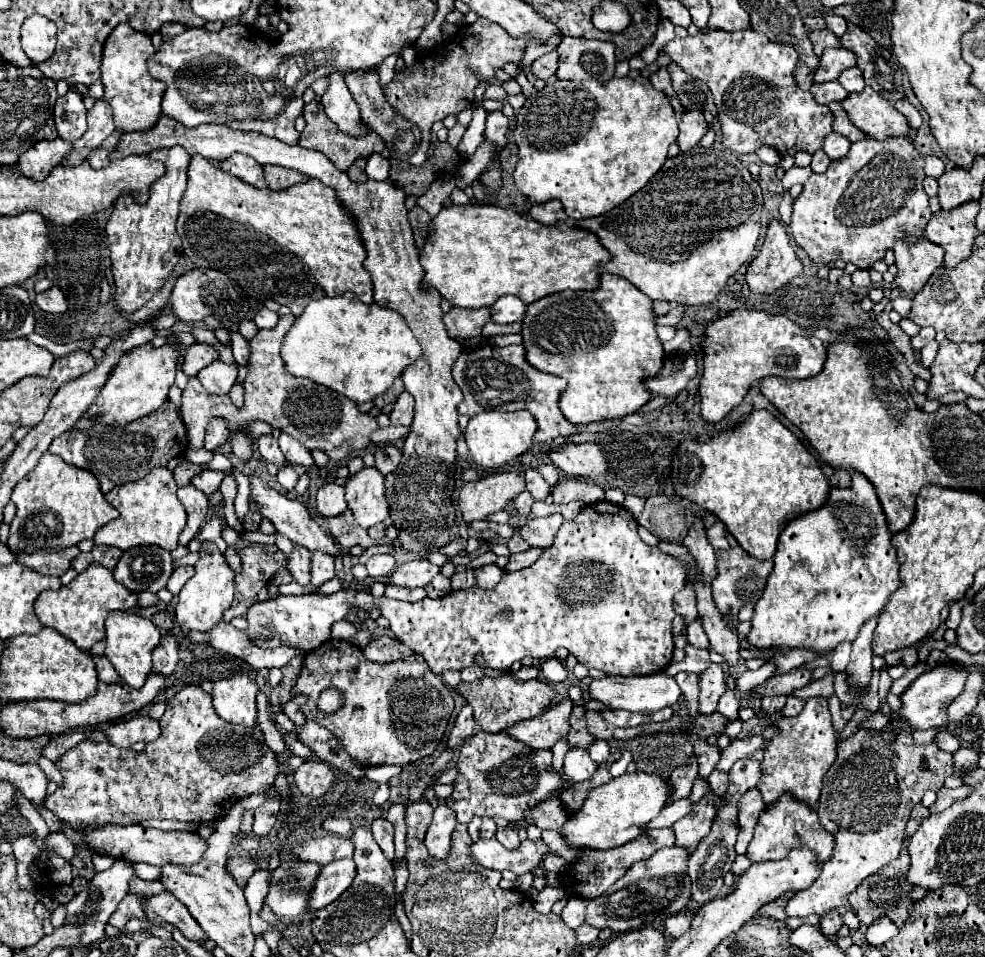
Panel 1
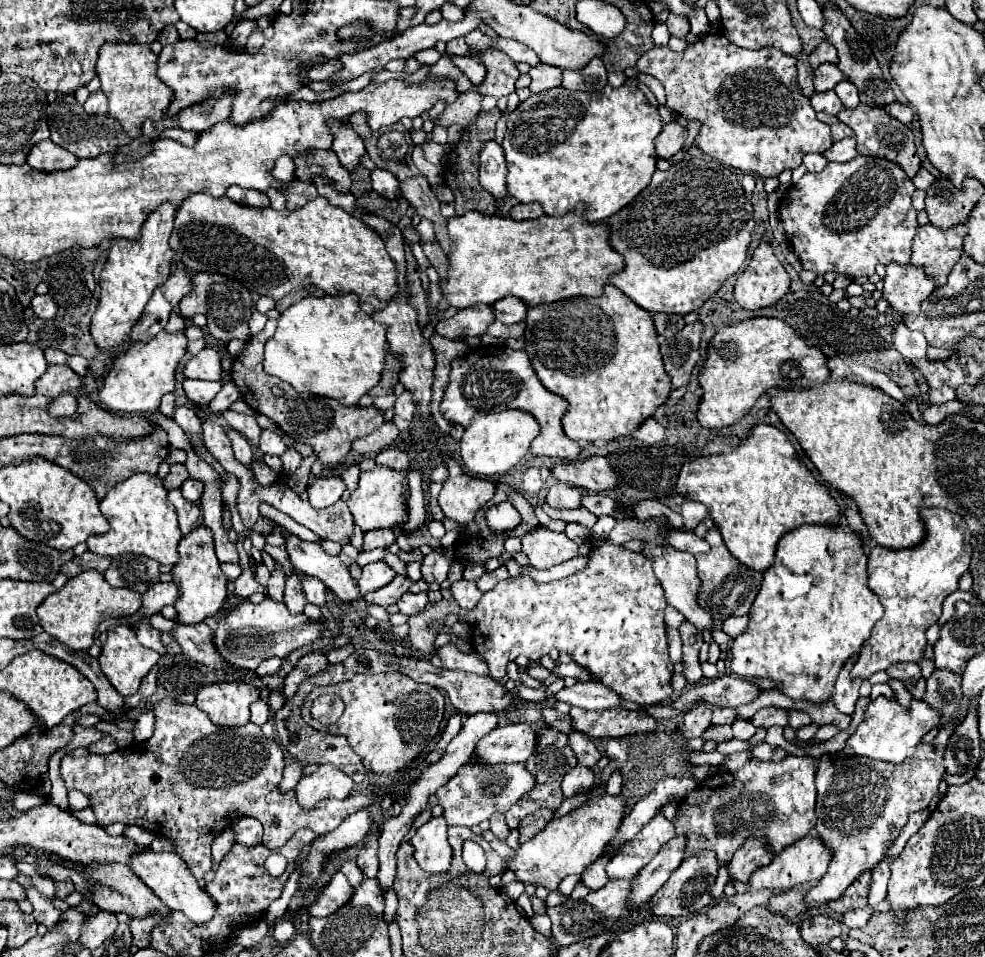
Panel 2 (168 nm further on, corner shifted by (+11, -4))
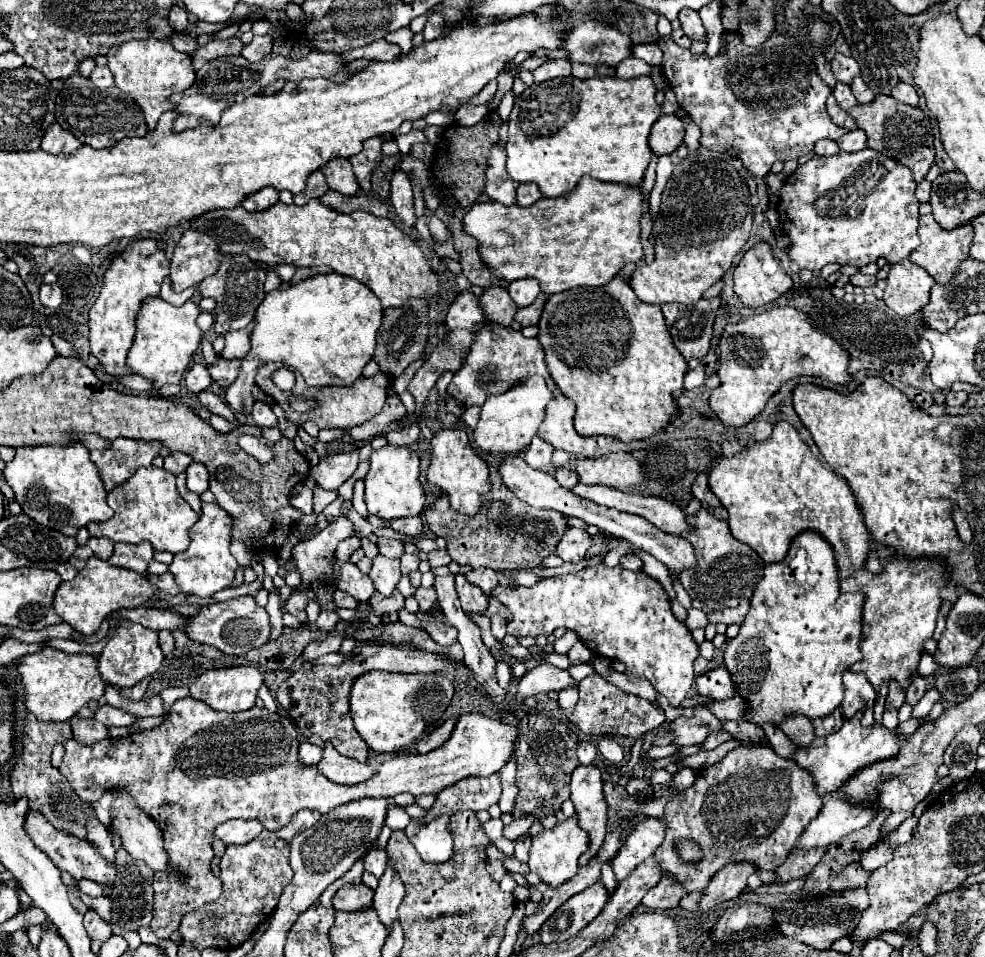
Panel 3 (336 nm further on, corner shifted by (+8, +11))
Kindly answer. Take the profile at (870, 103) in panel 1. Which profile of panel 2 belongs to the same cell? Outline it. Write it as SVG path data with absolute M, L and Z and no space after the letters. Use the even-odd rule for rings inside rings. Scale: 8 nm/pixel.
M860 105L856 109L842 109L838 119L856 133L858 153L860 155L872 155L872 157L890 159L896 165L900 165L910 179L916 177L916 173L920 169L920 157L916 153L914 133L912 133L912 129L908 125L904 125L898 119L890 117L882 107L868 107L868 105Z

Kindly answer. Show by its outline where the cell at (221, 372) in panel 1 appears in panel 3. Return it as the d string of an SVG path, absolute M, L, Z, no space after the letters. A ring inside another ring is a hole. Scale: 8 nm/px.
M193 364L191 370L187 370L187 378L185 380L187 380L187 384L185 384L187 390L195 392L195 394L207 390L213 384L213 380L211 380L205 364Z

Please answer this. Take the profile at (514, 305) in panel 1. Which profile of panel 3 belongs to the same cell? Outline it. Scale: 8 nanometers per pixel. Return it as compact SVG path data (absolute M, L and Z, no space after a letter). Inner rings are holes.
M525 278L525 280L515 280L507 286L507 292L511 296L511 300L523 308L523 306L529 306L537 294L539 294L539 282L533 280L533 278Z

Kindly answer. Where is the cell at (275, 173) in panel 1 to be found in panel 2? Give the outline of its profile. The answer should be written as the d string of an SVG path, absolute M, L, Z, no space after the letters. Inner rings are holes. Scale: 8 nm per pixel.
M296 181L286 191L286 207L292 209L292 211L296 211L296 209L304 207L308 201L316 199L316 197L318 197L318 191L316 191L314 185L304 183L304 181Z

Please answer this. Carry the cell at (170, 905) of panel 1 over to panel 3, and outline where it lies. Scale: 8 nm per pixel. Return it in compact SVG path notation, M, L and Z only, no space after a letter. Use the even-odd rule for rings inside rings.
M31 810L27 814L25 832L33 840L33 844L39 850L43 850L55 862L55 866L59 870L69 872L75 880L87 878L87 880L97 882L99 886L109 886L109 882L115 882L115 876L117 876L117 864L115 862L107 862L89 840L75 840L75 836L67 836L65 832L59 832L57 828L51 828L51 824L47 824L47 820L45 820L45 816L41 812Z

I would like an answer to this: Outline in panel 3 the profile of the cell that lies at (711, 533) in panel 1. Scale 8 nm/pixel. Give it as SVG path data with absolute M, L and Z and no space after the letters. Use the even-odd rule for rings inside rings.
M577 484L573 492L601 506L611 506L621 512L637 514L667 534L689 534L691 532L691 524L685 522L685 514L681 512L681 508L669 500L621 492L617 488L607 488L607 486L585 486L585 484Z

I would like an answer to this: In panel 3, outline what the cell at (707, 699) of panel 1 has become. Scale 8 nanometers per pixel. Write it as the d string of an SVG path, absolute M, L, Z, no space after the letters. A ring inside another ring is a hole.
M705 704L693 706L691 718L677 718L669 724L669 730L673 730L675 740L673 744L689 746L689 744L701 744L713 731L721 731L721 722L713 716L713 712Z

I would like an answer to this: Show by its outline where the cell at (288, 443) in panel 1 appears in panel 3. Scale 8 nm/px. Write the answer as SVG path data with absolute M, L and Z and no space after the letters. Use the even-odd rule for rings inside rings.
M255 402L251 414L253 414L255 426L259 426L259 428L273 428L273 426L277 426L277 416L273 414L273 410L271 410L271 406L267 402Z

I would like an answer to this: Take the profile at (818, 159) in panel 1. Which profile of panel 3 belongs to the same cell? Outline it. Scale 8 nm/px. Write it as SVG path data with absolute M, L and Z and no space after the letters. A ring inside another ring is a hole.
M819 140L819 142L815 142L815 154L819 154L819 156L831 156L835 152L839 152L837 142L831 142L831 140Z

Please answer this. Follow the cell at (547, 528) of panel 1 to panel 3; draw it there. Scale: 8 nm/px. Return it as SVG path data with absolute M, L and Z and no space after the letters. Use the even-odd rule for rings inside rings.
M569 526L563 538L559 540L555 552L565 562L579 562L581 558L585 558L585 552L589 550L589 546L591 546L591 536L581 528Z

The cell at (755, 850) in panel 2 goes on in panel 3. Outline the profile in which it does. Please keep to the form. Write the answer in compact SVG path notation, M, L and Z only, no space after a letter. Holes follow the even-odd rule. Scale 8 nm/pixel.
M727 864L725 868L721 868L715 880L711 880L709 886L705 888L705 894L699 900L699 910L707 912L717 904L739 896L745 890L747 878L753 872L755 868L751 868L751 864Z

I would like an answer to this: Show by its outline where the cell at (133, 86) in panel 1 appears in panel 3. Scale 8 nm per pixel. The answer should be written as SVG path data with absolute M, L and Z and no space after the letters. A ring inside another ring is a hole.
M131 40L127 44L117 44L107 52L109 70L115 76L115 86L131 96L139 108L143 108L143 116L147 128L153 130L159 116L173 106L165 100L175 92L183 92L193 84L195 70L191 68L189 54L177 52L169 40Z

